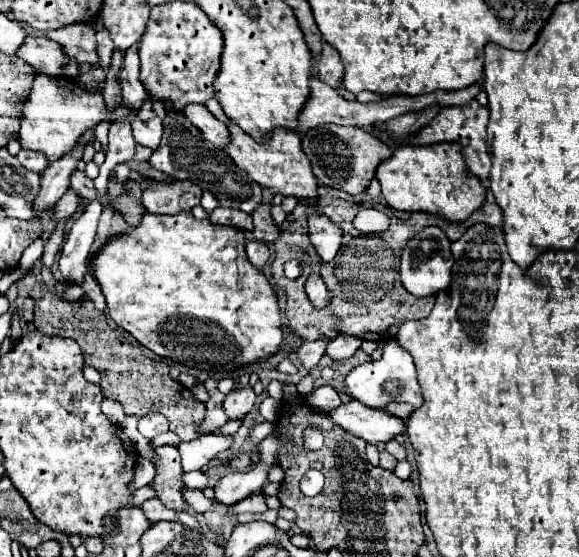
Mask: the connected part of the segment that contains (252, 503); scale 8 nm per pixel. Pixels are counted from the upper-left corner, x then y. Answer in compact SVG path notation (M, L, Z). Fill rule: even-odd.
M250 495L246 497L244 501L236 503L230 507L234 513L246 513L246 511L254 511L254 513L264 513L268 507L266 507L266 501L264 501L264 495Z

